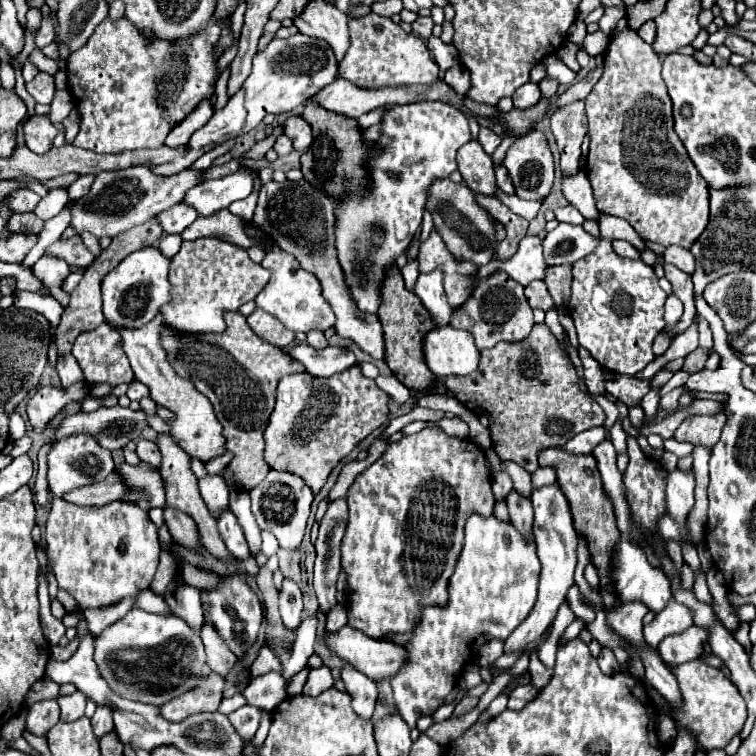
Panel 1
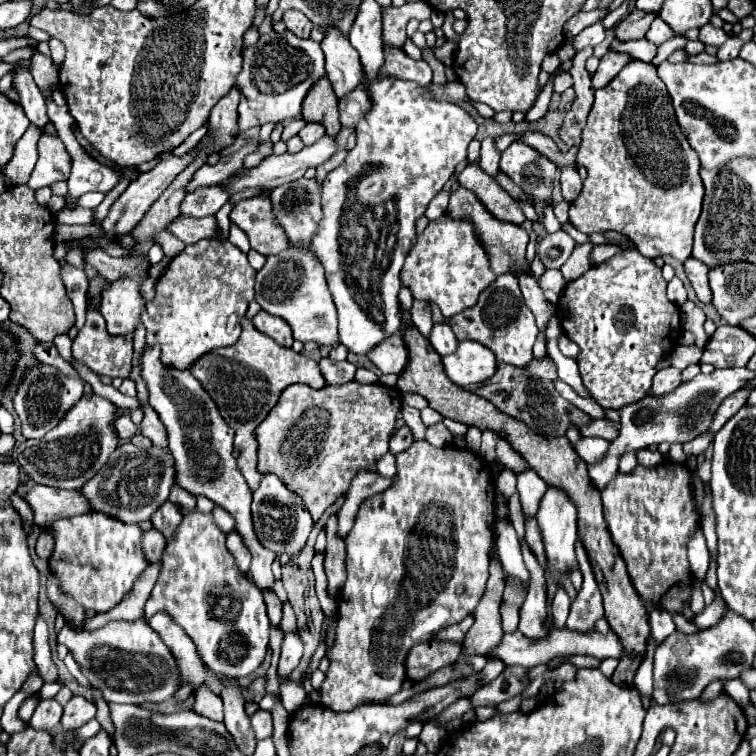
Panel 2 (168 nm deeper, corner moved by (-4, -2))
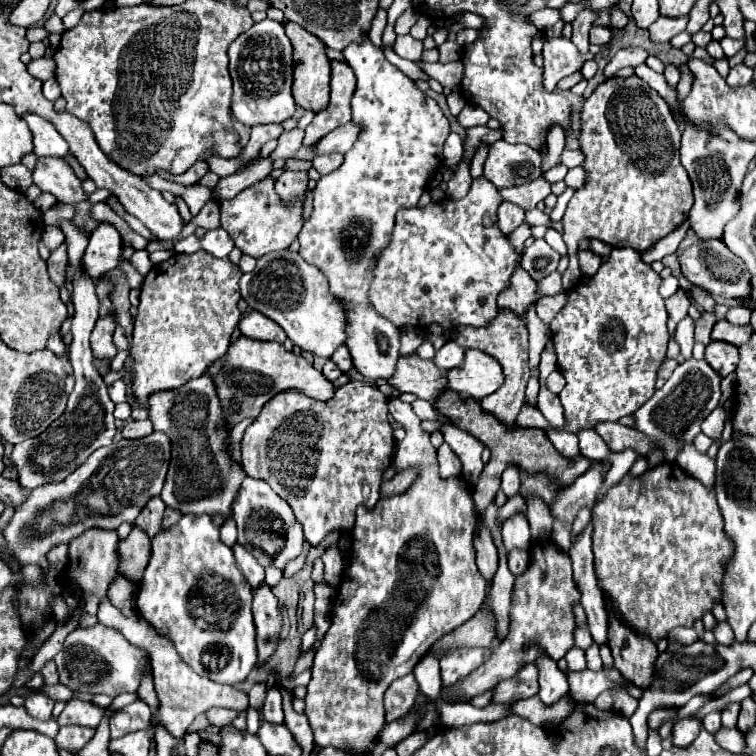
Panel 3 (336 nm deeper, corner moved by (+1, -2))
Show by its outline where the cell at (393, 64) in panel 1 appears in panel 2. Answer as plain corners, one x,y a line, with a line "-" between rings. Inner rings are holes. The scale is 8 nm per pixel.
384,48
386,50
386,64
382,74
392,74
402,80
414,80
422,86
432,82
432,70
424,60
412,60
400,48

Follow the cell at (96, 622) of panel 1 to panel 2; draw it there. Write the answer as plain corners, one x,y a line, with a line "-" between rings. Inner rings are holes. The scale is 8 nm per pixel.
192,510
180,522
174,532
174,538
166,542
162,554
162,570
156,580
156,586
146,602
146,618
156,612
166,612
178,626
186,630
186,634
196,644
196,652
200,660
218,676
242,678
252,674
264,660
270,638
270,620
266,614
266,604
262,592
240,572
234,558
226,548
226,534
216,526
212,514
202,514

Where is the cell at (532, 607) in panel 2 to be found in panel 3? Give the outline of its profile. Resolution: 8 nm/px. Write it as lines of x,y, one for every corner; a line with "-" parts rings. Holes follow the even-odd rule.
545,650
539,652
535,666
539,670
539,698
545,704
555,704
557,700
561,700
569,694
565,674
559,670
557,662

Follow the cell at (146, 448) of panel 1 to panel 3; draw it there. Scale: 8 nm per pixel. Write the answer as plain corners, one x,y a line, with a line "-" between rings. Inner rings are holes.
127,420
125,428
121,430
123,438
131,438
131,440
135,440
135,438
145,438
145,436
149,436
151,432
153,432
153,428
151,428
149,420
141,420
141,422

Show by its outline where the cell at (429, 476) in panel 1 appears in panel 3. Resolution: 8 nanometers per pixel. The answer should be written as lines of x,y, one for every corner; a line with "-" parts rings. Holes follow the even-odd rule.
393,398
388,404
388,410
393,414
396,422
399,422
407,436
397,442
395,446
395,456
393,456
393,466
397,470
405,470
405,468
415,468
417,478
415,482
399,496
389,496
389,498
381,498
373,508
365,508
359,506
357,508
357,518
351,530
351,554
349,554
349,564
347,564
347,574
343,574
337,598
335,598
335,606
333,606
333,622
331,628
327,630
325,638
321,640
321,646
315,654
315,662
313,662
313,678
307,686
307,696
305,696
305,716
309,718
311,730
315,734
315,742
319,746
335,746
335,748
357,748
357,752
365,752
365,748
369,748
369,744
373,742
373,736
377,736
377,732
381,732
381,728
385,726
385,706
383,706
383,696
387,692
387,688
391,686
393,680
403,678
407,674
413,672
415,664
427,654
427,650
431,648
431,644
435,640
439,640
441,636
449,634
451,630
455,630
457,626
465,624
481,606
481,602
485,600
487,594
487,580
481,576
477,564
475,564
475,548
473,548
473,538
475,538
475,528
477,528
477,520
479,520
479,512
475,508
473,502
473,492
469,488
469,484
465,482
463,476
451,476
451,478
441,478
439,474
439,460
437,460
437,448
431,446
429,442
429,432
425,432
421,428
421,420
413,412
411,404
401,402
399,398

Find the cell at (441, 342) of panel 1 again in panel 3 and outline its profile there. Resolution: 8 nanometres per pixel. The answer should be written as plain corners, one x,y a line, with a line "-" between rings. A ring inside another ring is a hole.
473,348
465,352
463,364
459,368
451,368
447,372
451,390
477,400
495,392
501,386
503,378
505,376
501,372
499,362
493,356

